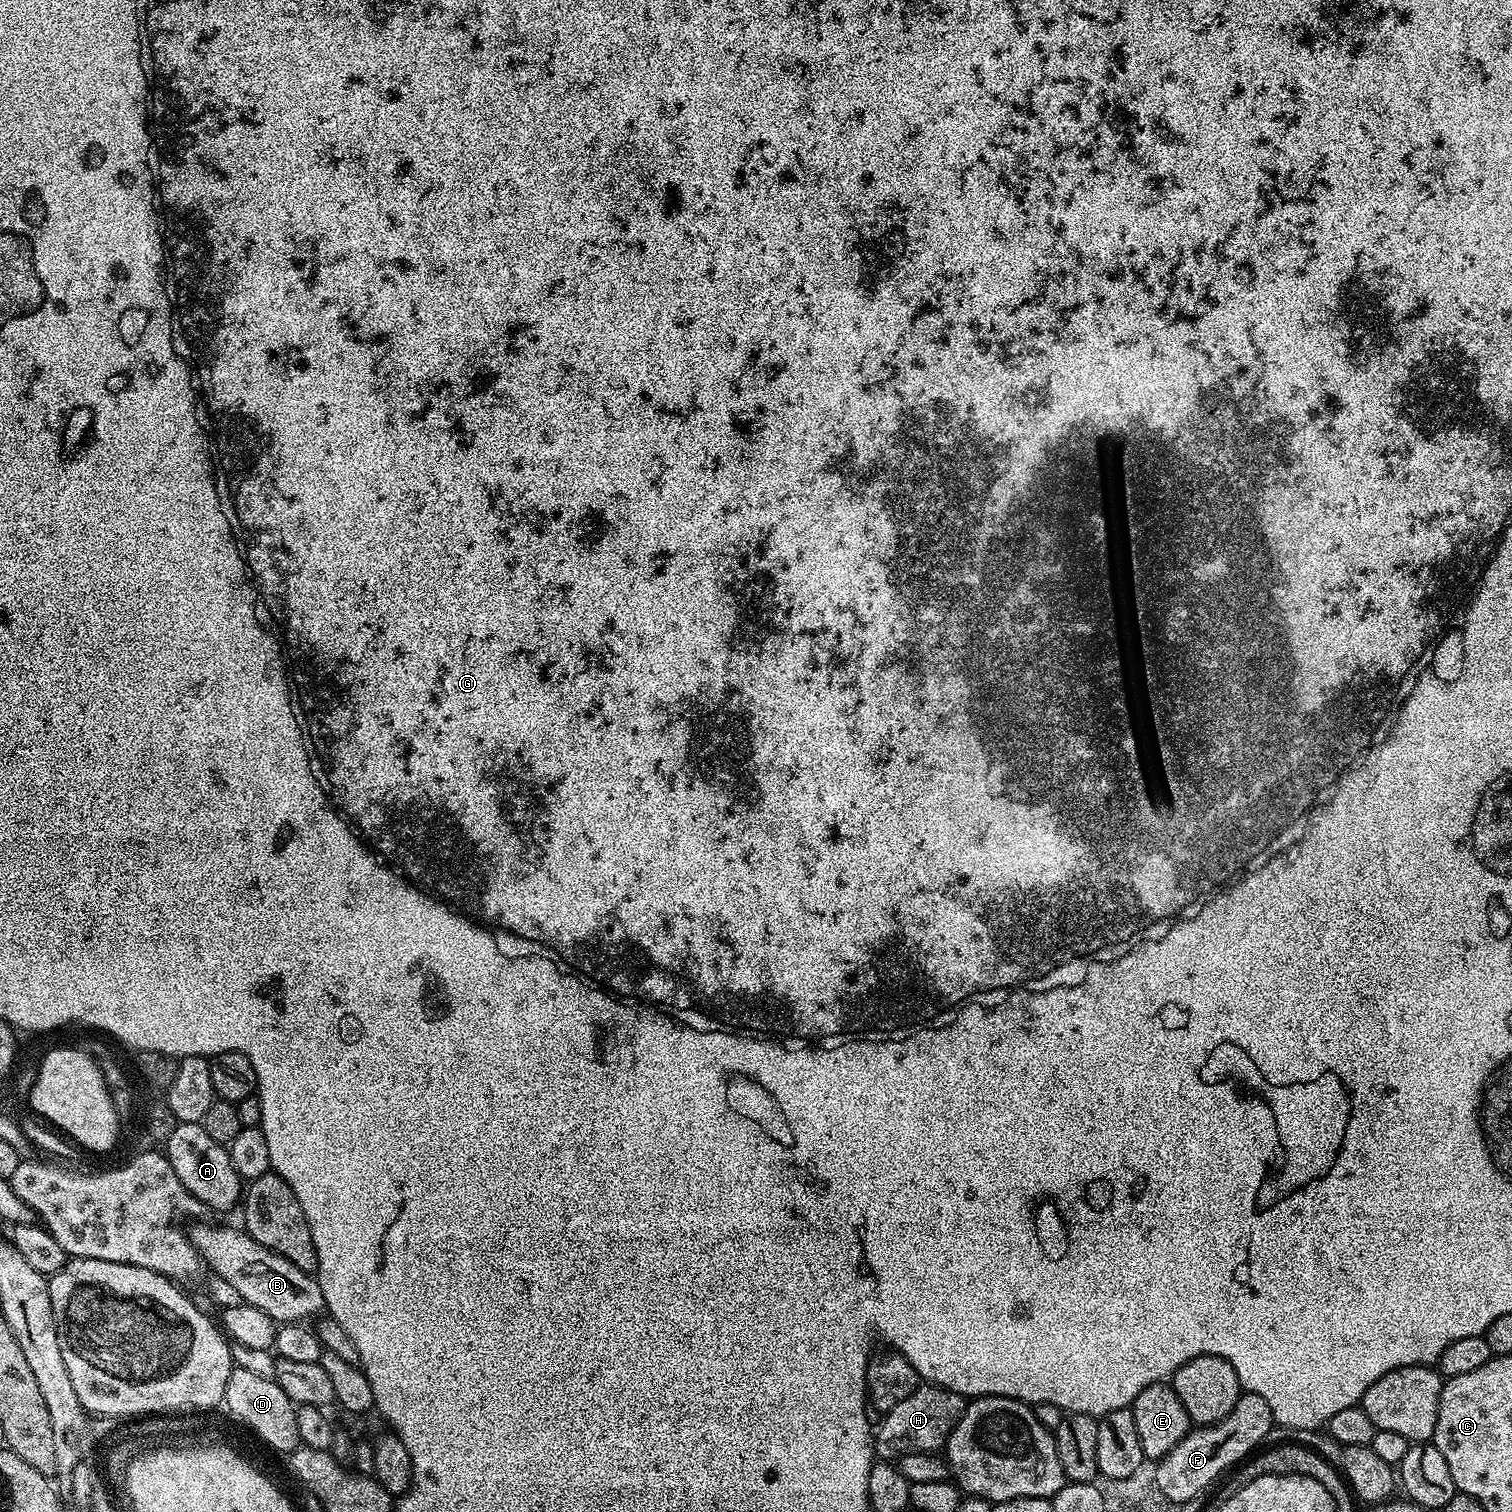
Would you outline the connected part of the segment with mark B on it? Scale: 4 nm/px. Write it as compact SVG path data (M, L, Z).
M204 1222L193 1223L196 1225L187 1229L189 1240L205 1265L242 1294L244 1303L258 1306L258 1310L262 1310L262 1314L270 1314L277 1325L308 1322L311 1316L319 1317L325 1311L325 1299L315 1275L299 1270L289 1259L254 1242L254 1238L243 1227L227 1228L224 1224L200 1223Z

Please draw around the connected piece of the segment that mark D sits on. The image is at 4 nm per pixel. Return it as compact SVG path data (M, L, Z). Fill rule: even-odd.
M233 1367L230 1382L226 1382L226 1394L223 1407L236 1420L241 1420L258 1439L269 1444L276 1452L291 1454L294 1449L301 1447L298 1434L297 1405L286 1398L286 1390L278 1386L274 1378L264 1378L253 1371Z

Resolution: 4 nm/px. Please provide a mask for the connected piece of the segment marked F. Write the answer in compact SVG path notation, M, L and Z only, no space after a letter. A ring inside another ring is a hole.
M1244 1392L1226 1418L1217 1424L1193 1427L1186 1438L1182 1438L1182 1442L1170 1450L1170 1454L1159 1460L1156 1464L1156 1489L1165 1501L1173 1500L1176 1506L1185 1504L1195 1496L1204 1496L1207 1488L1227 1468L1235 1469L1241 1462L1247 1461L1265 1443L1263 1440L1271 1434L1272 1428L1274 1421L1268 1403L1258 1398L1258 1394Z

